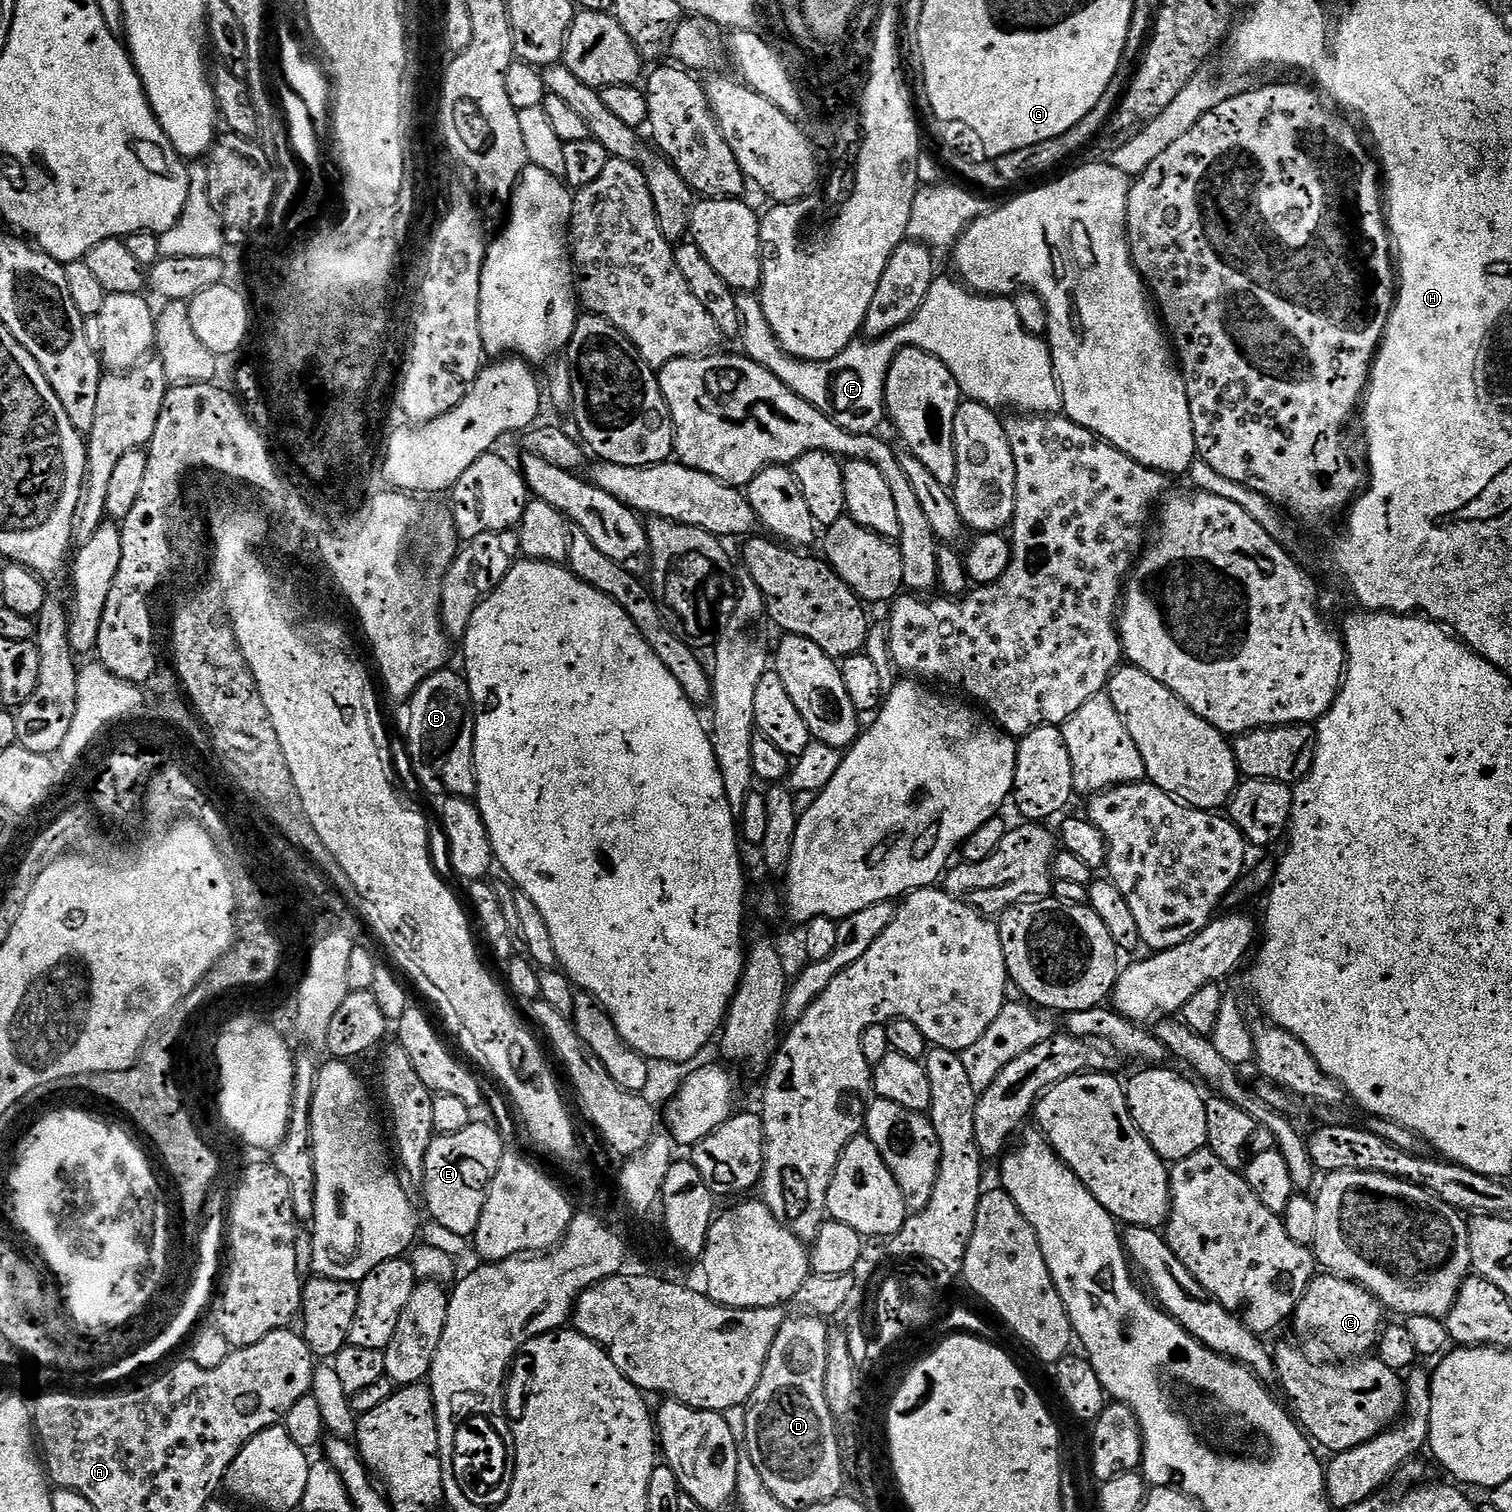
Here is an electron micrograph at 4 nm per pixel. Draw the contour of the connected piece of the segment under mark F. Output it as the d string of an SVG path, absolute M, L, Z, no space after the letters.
M740 294L736 301L740 311L742 341L744 340L743 355L774 373L783 384L790 386L790 390L794 390L794 394L806 398L810 406L822 410L822 414L829 416L842 430L869 434L877 431L880 420L876 417L876 404L878 408L884 403L884 383L898 351L897 345L892 345L893 339L890 336L869 339L864 344L854 342L849 348L842 350L842 354L823 362L800 360L785 352L778 342L755 295Z

